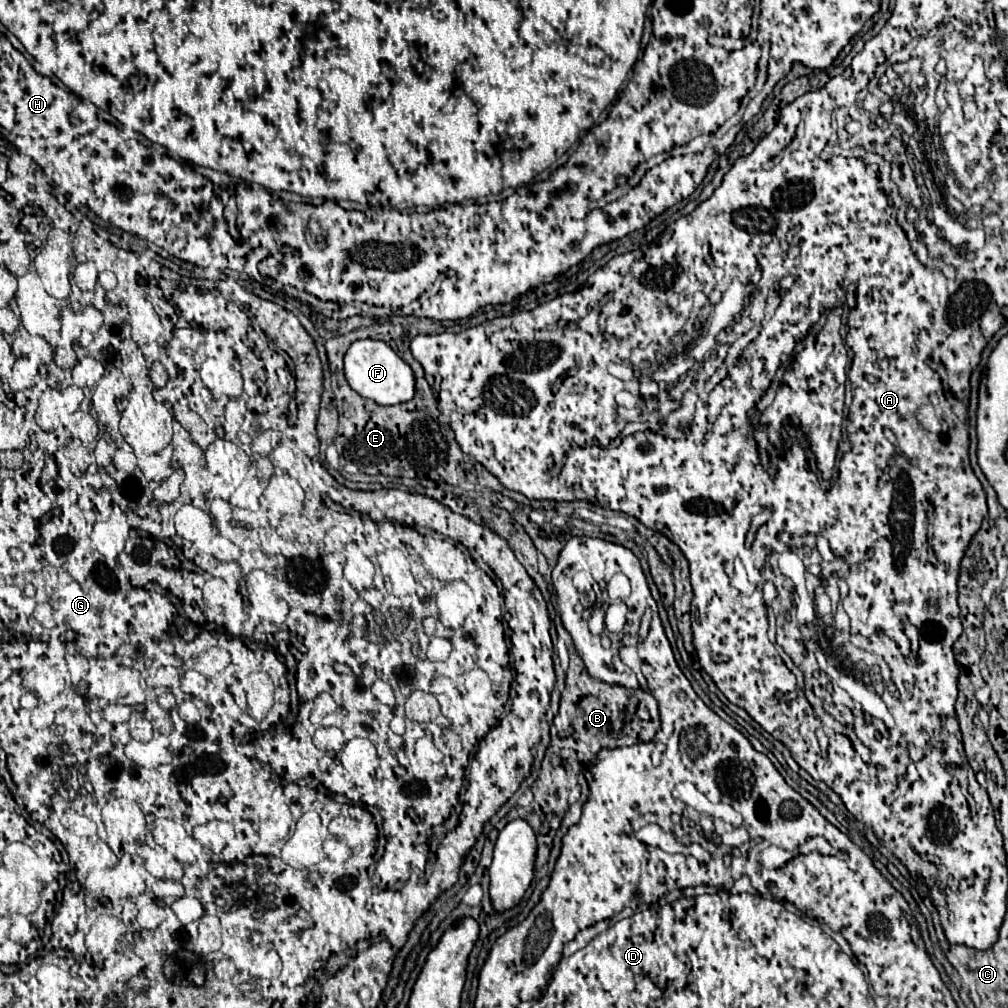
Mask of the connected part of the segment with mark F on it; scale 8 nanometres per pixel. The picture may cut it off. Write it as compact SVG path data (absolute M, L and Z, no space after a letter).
M357 340L345 354L345 378L349 386L363 398L375 400L377 404L403 404L415 394L415 376L407 362L403 362L393 348L383 340Z

